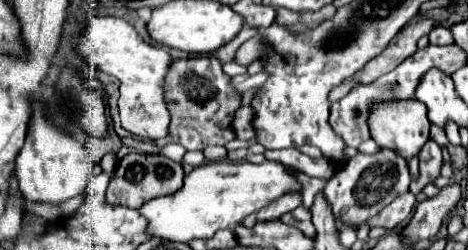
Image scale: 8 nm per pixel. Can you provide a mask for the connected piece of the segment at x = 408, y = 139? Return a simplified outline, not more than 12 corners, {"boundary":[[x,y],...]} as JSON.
{"boundary":[[421,101],[377,103],[369,129],[407,161],[429,141]]}

